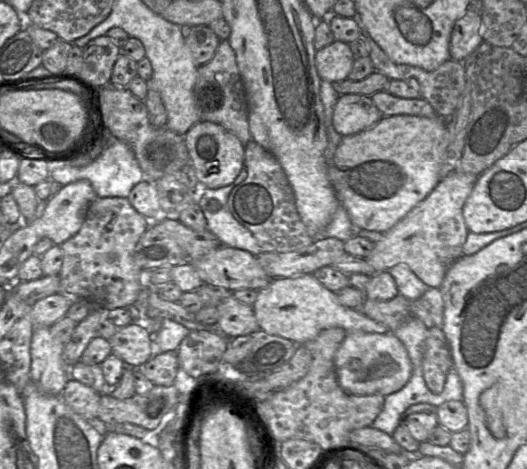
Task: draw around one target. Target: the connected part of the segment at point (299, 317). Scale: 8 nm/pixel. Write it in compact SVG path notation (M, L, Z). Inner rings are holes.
M313 274L273 279L267 287L258 290L253 310L259 329L288 339L296 345L303 345L314 339L322 330L331 327L341 327L346 332L388 332L384 325L367 317L360 309L343 306L338 301L336 292L324 287Z

